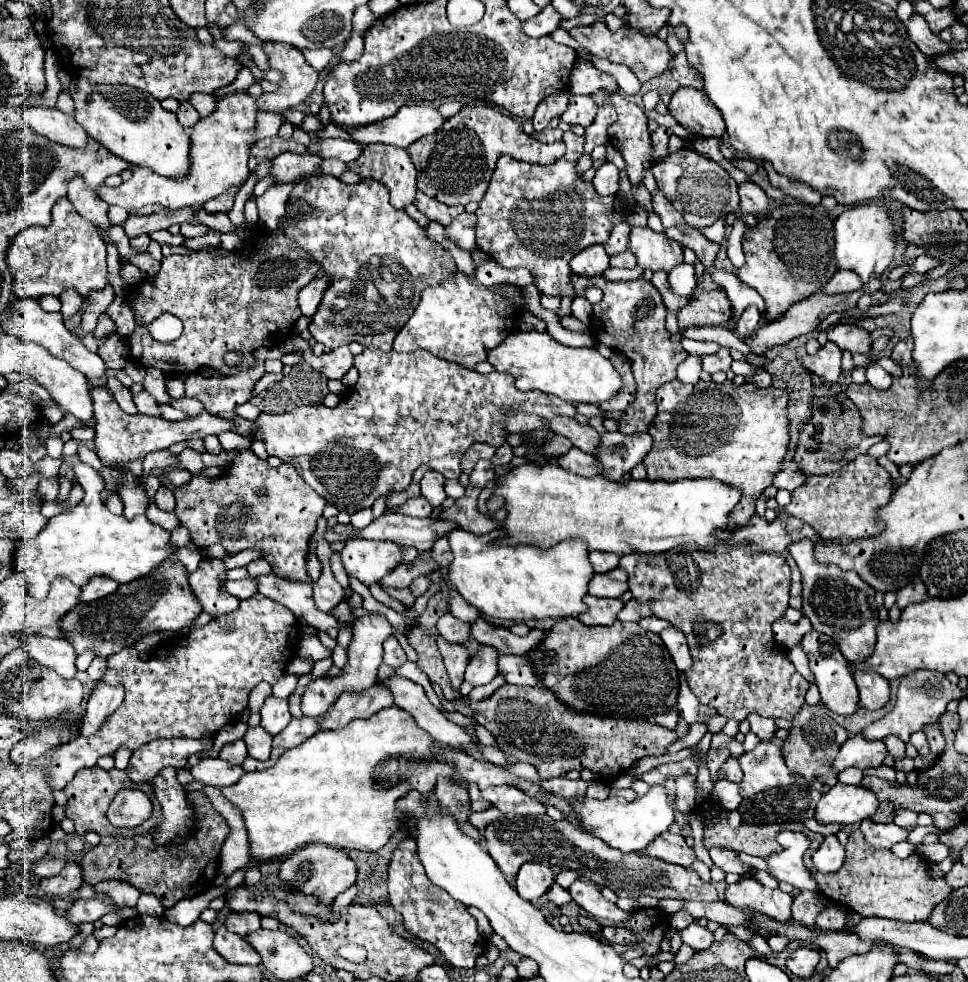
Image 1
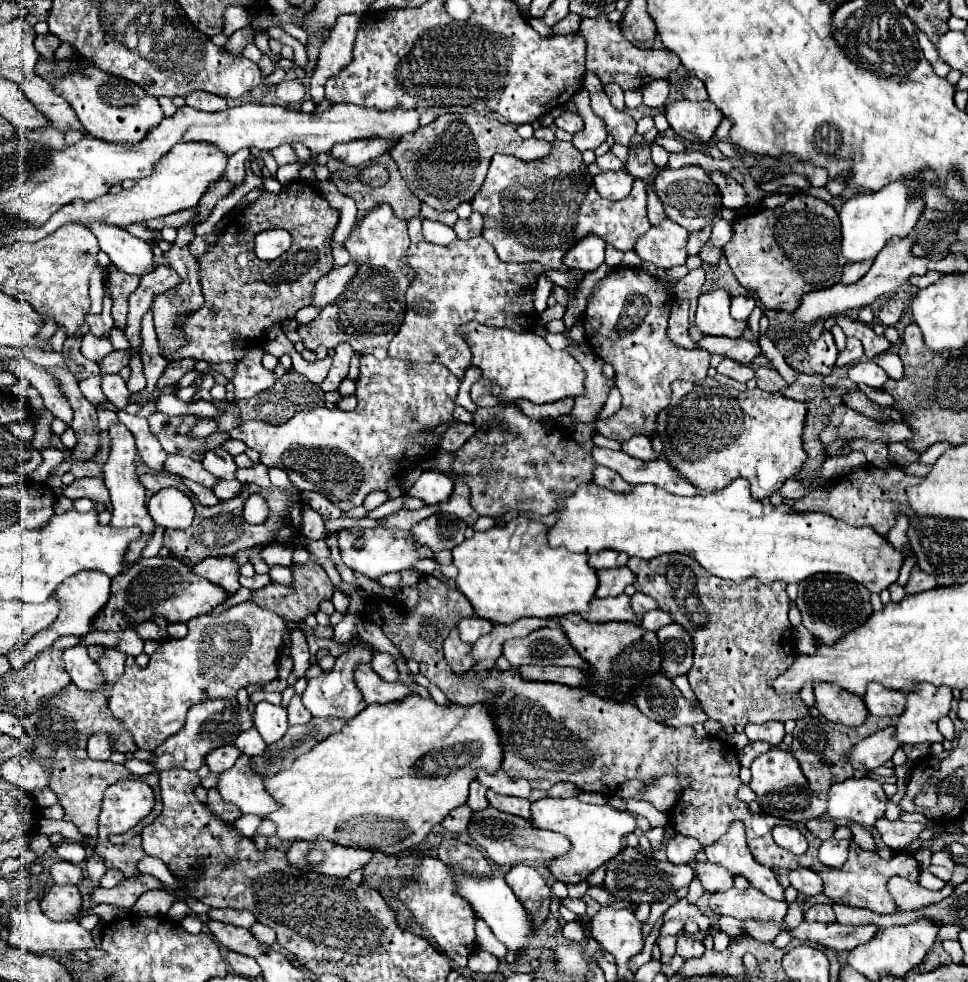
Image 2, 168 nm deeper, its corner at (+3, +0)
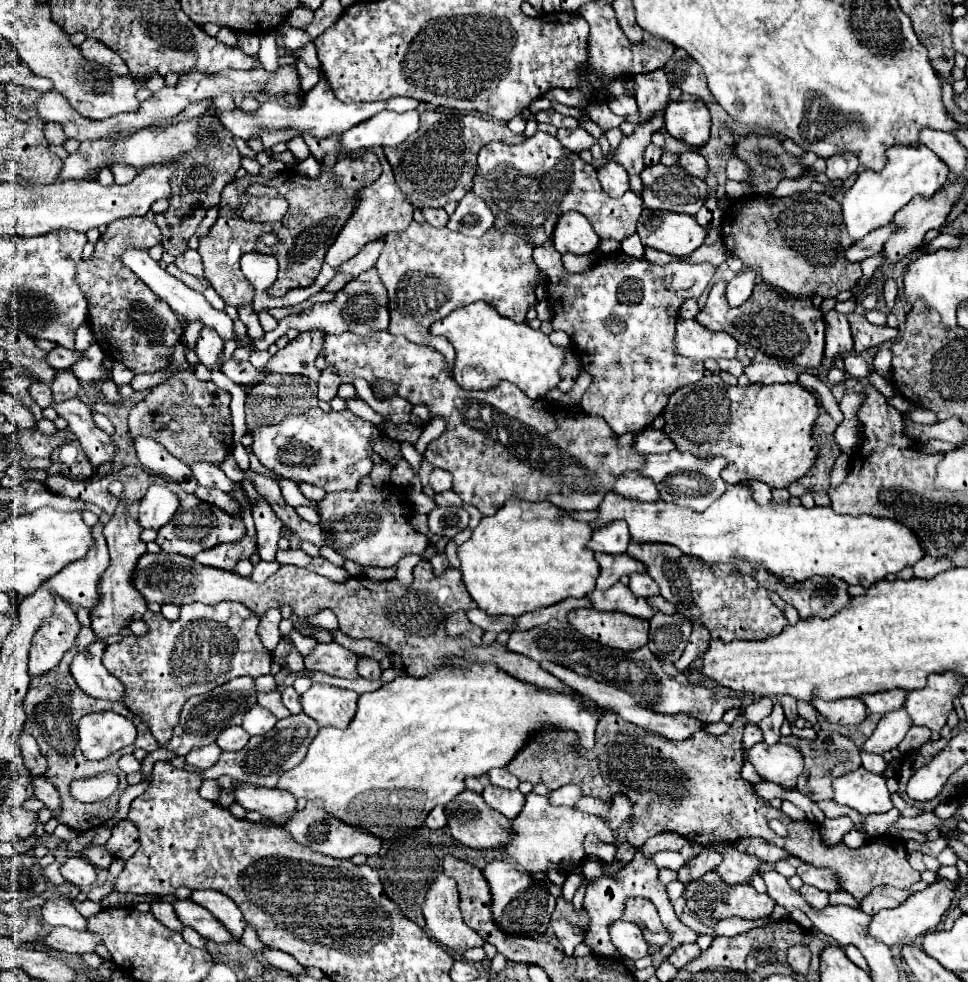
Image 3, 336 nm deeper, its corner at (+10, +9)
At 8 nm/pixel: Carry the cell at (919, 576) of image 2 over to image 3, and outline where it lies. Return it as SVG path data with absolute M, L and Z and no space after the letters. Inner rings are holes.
M924 556L922 560L918 560L912 566L916 578L934 578L938 572L944 572L944 570L950 570L950 568L952 568L950 560L936 560L932 556Z

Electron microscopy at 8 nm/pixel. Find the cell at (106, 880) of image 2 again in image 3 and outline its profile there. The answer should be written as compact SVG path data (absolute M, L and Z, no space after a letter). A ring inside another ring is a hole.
M88 846L82 850L82 854L96 866L96 868L102 868L102 870L108 870L110 862L112 862L112 856L108 854L108 850L104 846Z

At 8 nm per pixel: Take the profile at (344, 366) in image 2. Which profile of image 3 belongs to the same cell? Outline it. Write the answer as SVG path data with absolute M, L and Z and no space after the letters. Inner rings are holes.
M332 364L324 366L320 380L318 380L318 398L320 400L332 400L336 396L336 390L340 386L340 376L336 376L336 368Z

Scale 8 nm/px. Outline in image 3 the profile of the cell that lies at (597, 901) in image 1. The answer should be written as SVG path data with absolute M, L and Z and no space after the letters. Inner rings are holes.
M616 920L610 926L612 926L610 928L612 944L618 948L620 956L630 958L630 960L638 960L638 958L648 954L646 940L642 938L642 932L636 924L626 922L626 920Z

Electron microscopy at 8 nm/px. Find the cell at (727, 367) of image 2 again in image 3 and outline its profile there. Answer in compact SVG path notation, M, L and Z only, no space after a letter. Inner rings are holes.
M734 358L734 360L718 360L718 368L720 370L726 370L726 372L730 372L730 374L734 374L734 376L742 376L742 364Z

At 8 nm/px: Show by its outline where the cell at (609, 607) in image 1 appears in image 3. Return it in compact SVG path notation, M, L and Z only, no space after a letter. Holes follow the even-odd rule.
M614 584L608 590L594 590L586 596L592 604L594 610L616 610L616 612L624 612L624 614L632 614L636 618L652 618L656 614L656 610L652 606L646 604L644 598L636 598L628 586L624 584Z

